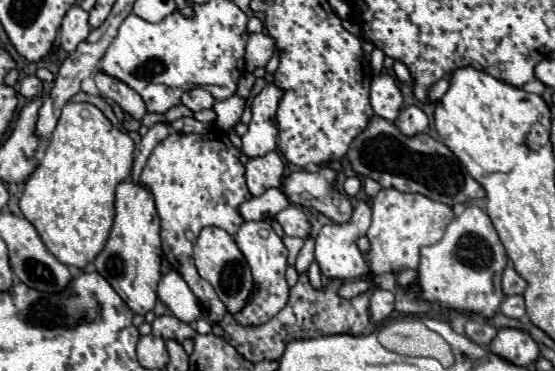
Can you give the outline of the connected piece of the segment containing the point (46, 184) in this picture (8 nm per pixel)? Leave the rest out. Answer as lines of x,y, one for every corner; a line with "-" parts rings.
66,103
62,107
62,117
50,137
40,165
30,173
24,193
20,197
22,215
36,227
46,249
64,265
76,265
84,269
102,251
112,219
114,219
114,189
120,181
130,177
134,161
134,141
128,133
114,127
104,113
92,103

